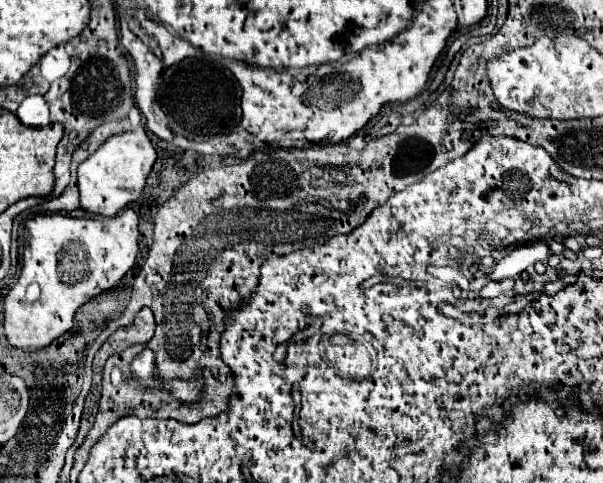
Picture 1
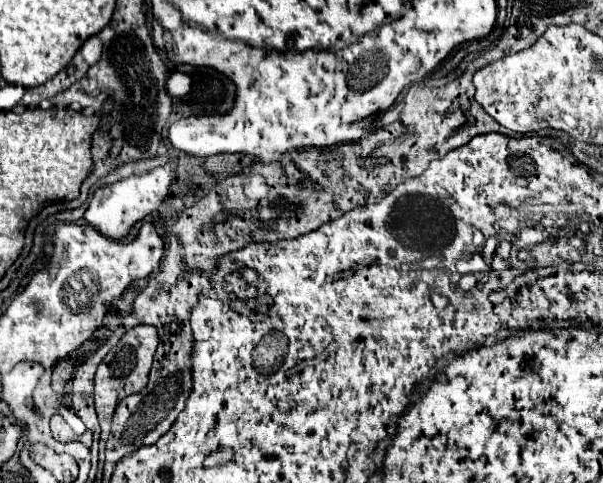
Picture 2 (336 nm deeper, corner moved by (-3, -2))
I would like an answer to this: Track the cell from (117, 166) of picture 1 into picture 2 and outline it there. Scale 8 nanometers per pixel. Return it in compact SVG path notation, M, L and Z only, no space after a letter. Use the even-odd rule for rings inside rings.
M157 167L145 175L133 175L129 179L123 179L111 187L97 189L93 193L93 199L85 211L85 221L93 225L97 231L101 231L109 239L123 239L127 237L129 229L141 221L143 217L151 215L159 209L159 205L169 195L169 187L173 183L173 173L169 167Z

